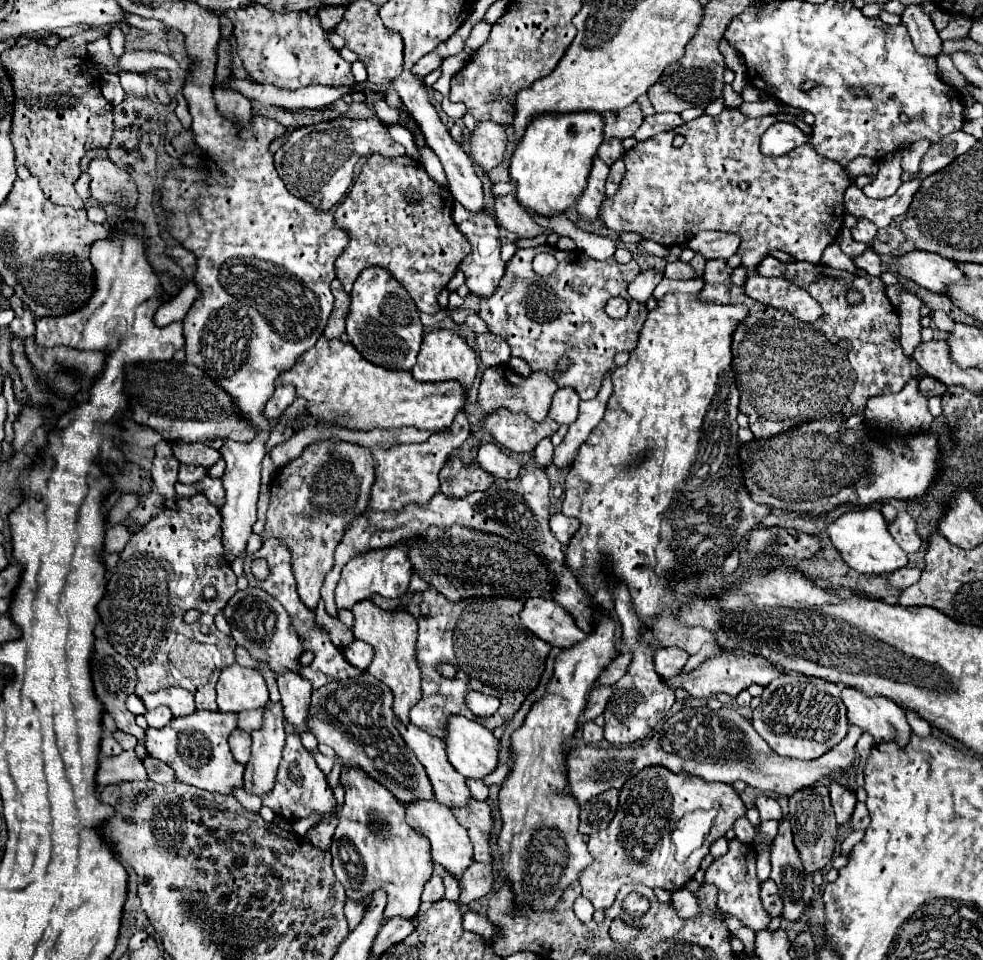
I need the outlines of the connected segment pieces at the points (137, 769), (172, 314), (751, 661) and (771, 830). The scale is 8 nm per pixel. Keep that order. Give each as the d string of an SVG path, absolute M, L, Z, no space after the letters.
M124 751L116 757L100 757L96 783L98 787L106 787L110 783L120 781L148 781L148 773L144 769L142 759L138 759L136 751Z
M188 281L182 291L168 303L164 303L156 313L156 325L168 325L172 321L182 321L186 311L192 307L192 301L198 299L200 289L194 281Z
M720 653L720 655L712 657L710 661L702 663L692 673L674 675L672 679L666 679L666 683L672 685L672 687L686 689L692 697L704 697L704 699L708 699L708 697L714 697L716 693L728 693L730 697L736 697L742 689L750 687L752 683L758 683L758 685L766 687L770 681L774 681L780 675L784 675L784 669L778 667L776 663L772 663L770 659L762 657L762 655L754 655L754 653L742 653L742 655Z
M769 820L762 822L760 831L760 843L762 845L768 845L778 833L779 820Z

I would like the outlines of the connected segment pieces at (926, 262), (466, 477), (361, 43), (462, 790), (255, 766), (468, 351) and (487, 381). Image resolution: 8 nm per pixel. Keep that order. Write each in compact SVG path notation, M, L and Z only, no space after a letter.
M920 249L894 259L892 267L900 277L906 277L916 285L940 295L944 295L952 283L960 283L966 279L956 261Z
M458 455L450 457L440 471L440 485L446 497L466 497L472 491L484 491L494 483L494 477L476 461L464 463Z
M356 1L356 3L352 3L352 5L346 9L342 21L340 21L332 31L338 33L338 35L346 41L346 47L358 55L358 61L362 61L362 63L366 65L368 81L386 87L386 97L384 97L384 101L386 101L390 107L398 109L398 113L400 113L398 125L410 129L414 137L424 139L422 131L420 131L418 127L410 125L412 117L410 117L410 113L406 111L406 107L404 107L400 95L392 89L394 79L402 73L402 39L400 39L394 31L388 31L388 29L384 27L384 23L382 23L382 19L380 19L380 15L378 15L378 7L372 5L372 3L366 3L366 1Z
M396 721L396 729L400 731L400 735L402 735L402 739L406 741L406 745L414 751L416 759L424 765L424 769L426 769L426 773L428 773L428 777L430 777L430 783L432 783L432 787L434 787L436 799L438 799L442 805L446 805L446 807L450 807L450 805L466 805L466 801L470 799L470 791L466 789L466 783L464 783L466 779L464 779L456 769L452 769L452 765L450 765L450 761L448 761L448 757L446 757L446 745L444 745L444 741L438 739L438 737L428 735L426 731L418 729L418 727L412 725L412 723L404 725L402 721Z
M270 703L264 713L264 725L252 731L252 755L244 771L244 791L264 797L274 787L276 769L284 749L284 727L282 707Z
M434 329L424 337L422 349L418 353L418 361L412 367L412 375L416 381L458 381L466 391L470 391L474 379L476 379L476 371L478 371L478 355L472 347L466 345L466 341L456 335L454 331L446 331L446 329Z
M496 365L496 367L488 367L482 375L482 383L480 383L480 389L478 389L478 403L484 411L508 407L508 409L514 409L514 411L528 413L534 421L544 421L546 415L548 415L552 395L557 389L558 386L554 385L554 381L546 373L532 373L530 377L522 377L506 365Z

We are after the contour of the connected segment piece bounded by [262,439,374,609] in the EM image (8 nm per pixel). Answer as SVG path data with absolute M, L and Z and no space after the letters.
M336 439L304 447L302 455L282 467L272 481L266 531L262 537L282 537L282 541L290 545L298 595L306 607L316 609L324 577L334 567L334 549L350 523L364 513L372 483L374 463L370 449Z

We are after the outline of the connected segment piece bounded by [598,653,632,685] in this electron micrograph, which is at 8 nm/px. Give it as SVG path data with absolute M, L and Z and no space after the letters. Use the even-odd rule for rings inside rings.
M622 653L622 655L618 655L612 663L610 663L610 667L606 667L606 673L602 673L602 679L598 679L598 685L600 683L616 683L618 679L622 679L624 675L626 675L626 669L628 669L628 665L630 665L630 661L632 661L632 655L630 653Z

